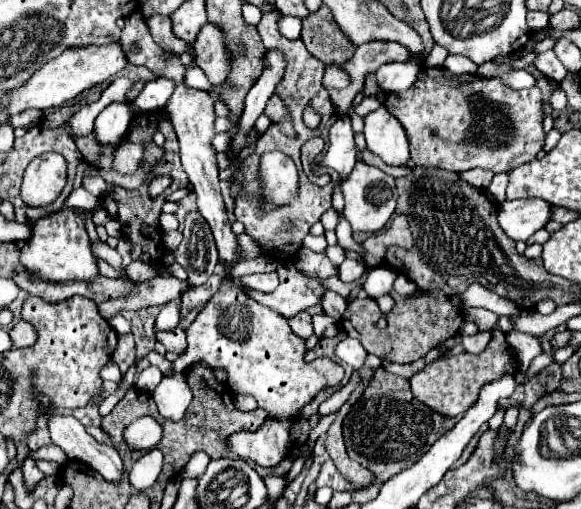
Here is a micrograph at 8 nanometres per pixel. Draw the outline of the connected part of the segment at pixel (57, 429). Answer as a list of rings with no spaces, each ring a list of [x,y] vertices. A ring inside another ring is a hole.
[[[51,414],[49,416],[49,432],[55,446],[59,446],[69,460],[85,464],[99,472],[107,482],[119,484],[125,470],[119,458],[119,452],[113,446],[97,442],[83,424],[73,416]]]

